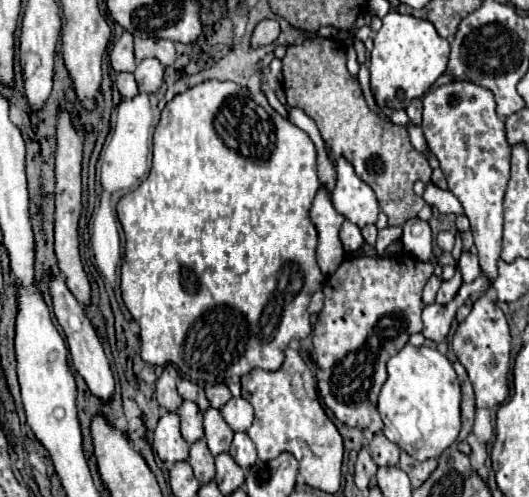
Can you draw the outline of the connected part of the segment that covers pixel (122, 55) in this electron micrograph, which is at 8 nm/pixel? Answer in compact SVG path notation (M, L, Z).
M124 31L110 51L110 65L114 71L134 71L136 69L132 45L134 45L134 37L128 31Z

